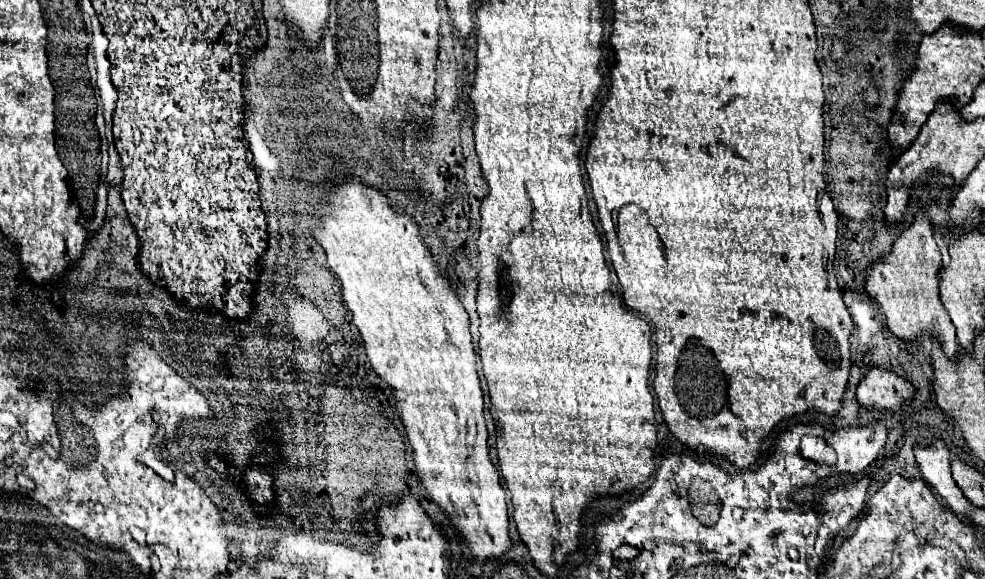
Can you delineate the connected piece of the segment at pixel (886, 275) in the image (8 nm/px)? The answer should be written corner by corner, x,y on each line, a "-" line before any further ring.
919,207
913,223
909,223
901,235
893,241
889,253
883,253
865,269
865,291
879,301
887,317
887,327
893,335
913,341
921,333
933,335
943,345
943,351
949,357
957,355
955,327
949,313
945,311
939,297
937,273
941,269
941,253
933,239
931,221
925,215
925,209

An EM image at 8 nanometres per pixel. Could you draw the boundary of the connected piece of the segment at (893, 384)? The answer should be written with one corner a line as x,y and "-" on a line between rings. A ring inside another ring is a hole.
871,365
857,385
857,401
867,409
885,409
901,413
903,401
913,397
913,385
909,379
897,375
891,369

